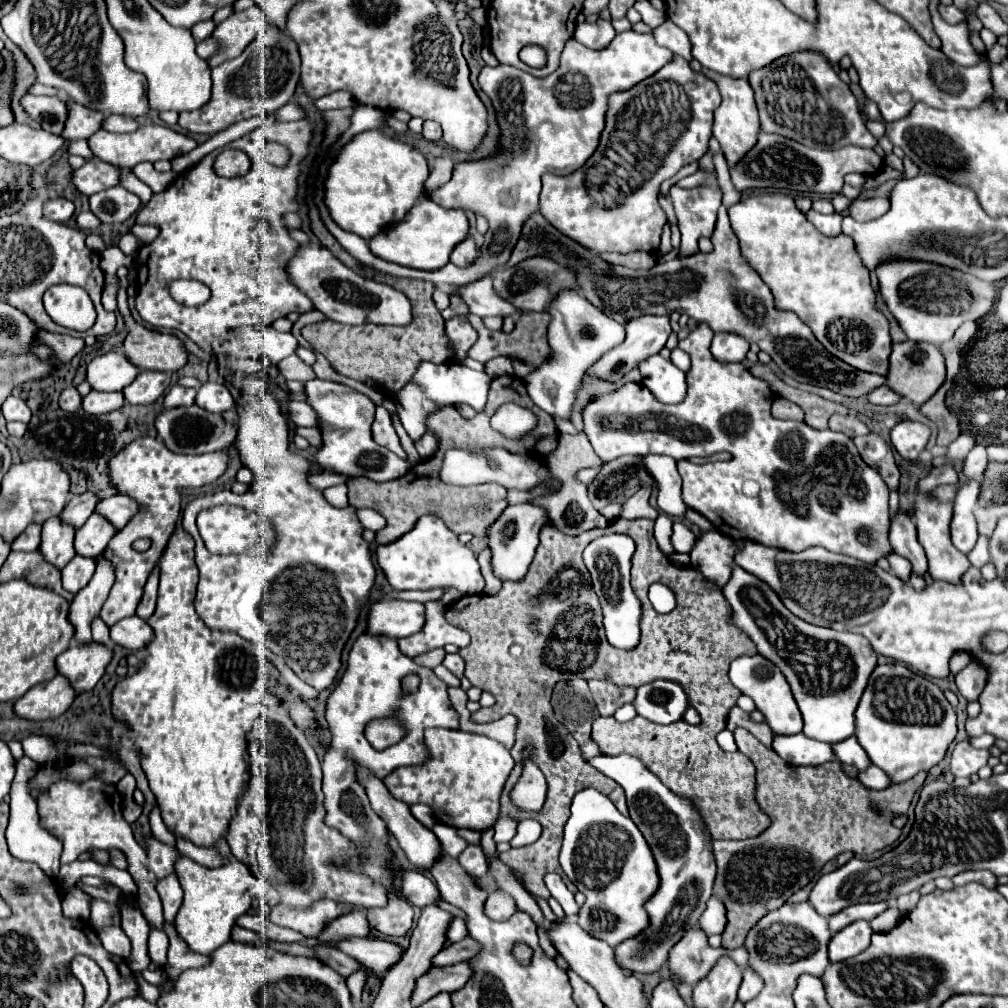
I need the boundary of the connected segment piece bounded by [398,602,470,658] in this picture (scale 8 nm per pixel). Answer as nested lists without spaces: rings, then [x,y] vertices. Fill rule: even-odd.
[[[428,602],[426,604],[426,624],[420,632],[408,636],[408,638],[400,638],[398,646],[400,650],[414,658],[418,654],[424,654],[428,650],[434,648],[442,648],[446,644],[456,644],[458,648],[464,648],[470,644],[470,636],[468,632],[464,632],[462,628],[456,628],[452,624],[446,622],[444,618],[446,606],[440,602]]]

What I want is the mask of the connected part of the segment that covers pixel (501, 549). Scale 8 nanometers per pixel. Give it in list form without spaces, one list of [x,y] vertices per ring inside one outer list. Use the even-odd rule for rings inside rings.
[[[530,502],[508,506],[502,512],[502,516],[492,524],[492,528],[488,530],[488,544],[492,550],[494,574],[500,580],[520,580],[526,574],[526,570],[534,558],[536,546],[538,546],[540,528],[544,528],[546,524],[550,524],[546,510],[542,506],[530,504]]]

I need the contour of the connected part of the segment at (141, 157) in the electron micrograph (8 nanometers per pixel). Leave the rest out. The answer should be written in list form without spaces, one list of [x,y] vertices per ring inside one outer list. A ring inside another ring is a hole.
[[[144,124],[132,134],[112,134],[106,130],[100,130],[88,138],[88,146],[92,154],[108,164],[114,166],[124,166],[124,168],[134,168],[138,162],[158,162],[158,160],[172,160],[174,156],[180,156],[184,152],[190,152],[194,148],[194,138],[180,134],[176,130],[170,130],[166,126],[158,124]]]

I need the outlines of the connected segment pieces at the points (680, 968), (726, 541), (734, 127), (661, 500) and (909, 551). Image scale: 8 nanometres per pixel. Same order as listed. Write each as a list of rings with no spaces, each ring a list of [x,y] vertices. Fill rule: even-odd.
[[[694,928],[694,930],[688,932],[688,934],[672,948],[672,952],[670,952],[670,958],[668,958],[670,978],[672,978],[676,984],[678,984],[680,980],[684,980],[686,984],[696,984],[698,980],[702,980],[702,978],[712,970],[712,966],[718,962],[718,958],[724,955],[731,957],[739,966],[743,967],[743,978],[744,970],[752,972],[748,967],[748,952],[743,946],[733,950],[710,948],[710,946],[708,946],[708,940],[706,940],[706,934],[704,934],[702,930],[698,930],[698,928]]]
[[[718,530],[702,532],[690,550],[692,568],[696,568],[706,582],[722,588],[732,576],[734,552],[736,546],[732,538]]]
[[[703,68],[702,72],[718,84],[718,90],[722,96],[722,102],[714,112],[714,138],[720,142],[720,148],[724,150],[728,166],[732,166],[756,144],[756,138],[758,138],[760,122],[758,122],[754,92],[748,78],[728,78],[707,68]]]
[[[665,455],[642,456],[644,468],[658,486],[658,506],[670,516],[686,516],[688,504],[682,500],[682,480],[676,470],[676,460]]]
[[[904,514],[894,516],[888,538],[890,538],[892,550],[912,562],[912,572],[918,576],[926,576],[926,572],[928,572],[926,554],[924,554],[920,542],[916,540],[914,522],[908,516],[904,516]]]

